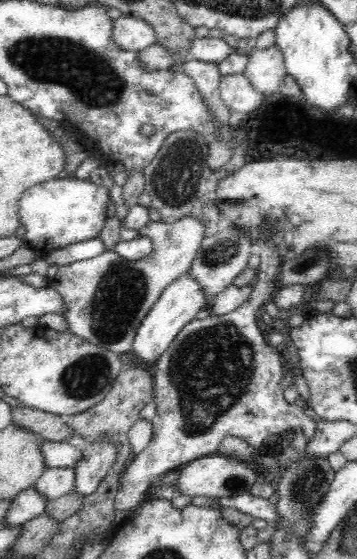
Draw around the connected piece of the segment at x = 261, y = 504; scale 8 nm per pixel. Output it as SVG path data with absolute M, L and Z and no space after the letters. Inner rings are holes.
M243 493L231 497L215 498L215 500L223 507L235 508L254 518L263 518L267 521L268 526L275 527L277 523L276 505L270 503L266 498Z

